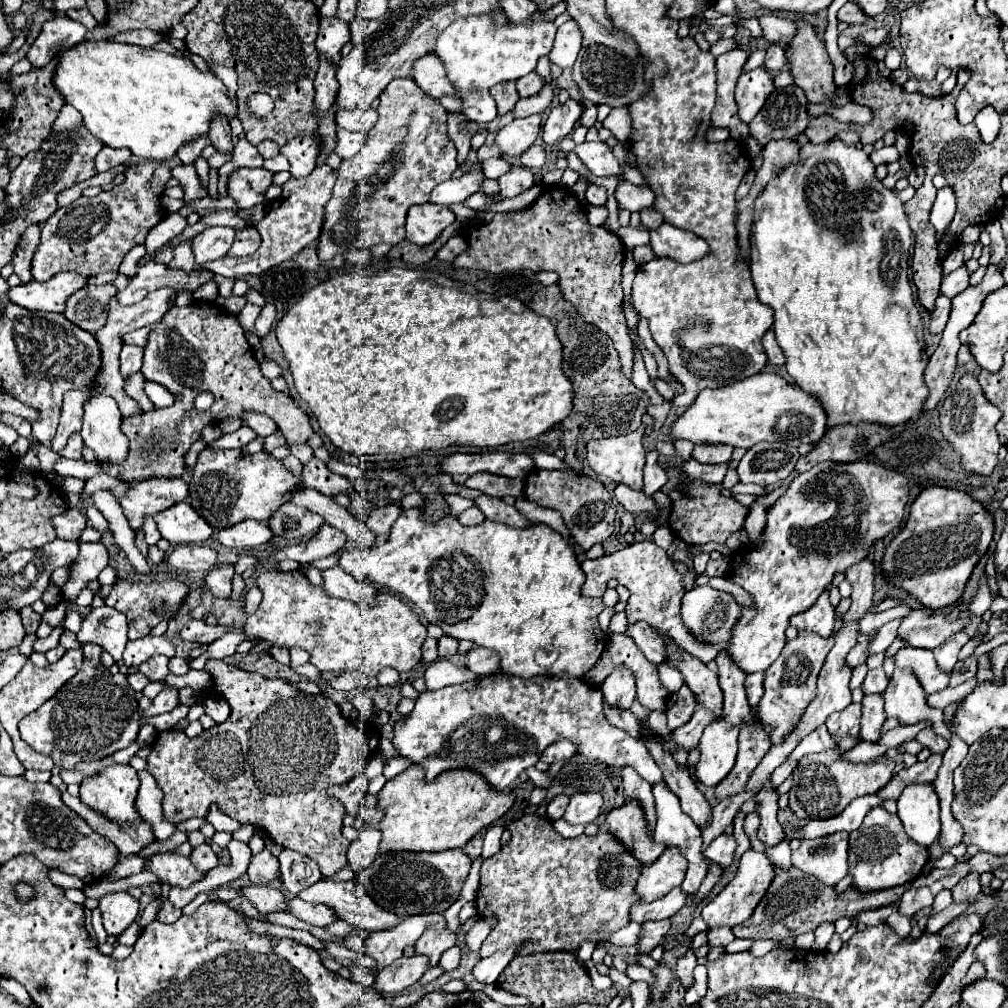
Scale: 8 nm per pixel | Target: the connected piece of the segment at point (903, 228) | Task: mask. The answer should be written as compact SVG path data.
M833 139L827 143L811 145L805 143L801 147L801 161L797 165L791 165L785 169L775 181L769 183L769 187L757 197L755 201L755 219L753 219L753 235L751 235L751 277L759 295L759 301L773 307L775 311L775 323L773 331L777 335L777 343L783 349L787 357L787 373L795 379L795 383L809 395L817 397L821 407L827 415L827 427L837 427L845 423L859 423L869 421L885 427L897 427L903 425L923 413L923 405L929 397L929 387L925 385L923 371L927 367L927 355L925 355L925 325L921 319L921 313L915 305L913 289L907 279L907 259L909 259L909 247L915 241L913 231L907 223L907 215L903 211L903 203L895 197L893 191L885 189L883 183L875 177L875 165L869 161L869 155L855 147L845 145L841 139Z

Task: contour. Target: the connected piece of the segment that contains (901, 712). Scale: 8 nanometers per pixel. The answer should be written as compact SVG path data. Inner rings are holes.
M895 671L889 687L883 693L885 717L899 719L901 725L915 725L921 721L931 721L933 731L937 731L950 741L950 731L945 727L943 711L931 709L925 701L927 693L919 687L919 681L911 671Z

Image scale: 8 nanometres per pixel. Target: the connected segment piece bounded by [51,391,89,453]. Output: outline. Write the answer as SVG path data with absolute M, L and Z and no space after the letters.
M69 391L63 401L63 413L61 413L61 423L51 439L51 451L61 451L67 445L67 439L79 431L81 427L81 415L83 415L83 403L87 401L87 393L81 391Z

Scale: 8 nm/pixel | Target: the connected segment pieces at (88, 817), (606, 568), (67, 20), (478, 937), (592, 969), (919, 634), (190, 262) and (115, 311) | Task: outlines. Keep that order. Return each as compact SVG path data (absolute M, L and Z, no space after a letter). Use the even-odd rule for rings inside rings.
M67 791L63 793L63 803L69 809L73 809L95 833L109 839L123 855L137 855L141 847L145 847L155 839L149 823L133 823L131 827L123 827L123 829L115 827L115 823L107 823L103 815L95 815L95 811L91 811L89 807L83 807L79 797L71 797Z
M651 539L627 545L625 549L611 553L611 555L603 555L599 559L585 559L585 561L581 561L581 569L587 577L581 587L581 593L585 597L601 597L607 589L607 581L617 579L619 585L627 587L630 592L625 609L627 613L631 613L631 615L626 613L629 623L635 623L635 621L649 623L651 627L671 635L671 639L675 639L675 643L679 643L685 651L689 651L703 663L717 657L717 653L719 653L717 647L707 647L703 643L695 643L695 639L691 639L691 635L687 635L687 629L683 627L683 623L679 619L679 599L683 597L685 591L691 589L697 573L695 571L687 571L685 575L677 573L673 569L673 563L669 561L667 553L661 547L657 547Z
M55 11L53 19L43 23L43 29L39 37L33 41L27 59L35 67L43 67L51 61L51 55L59 51L59 47L71 47L75 43L81 43L87 35L87 29L71 19L65 11Z
M477 919L477 923L475 923L475 927L467 933L467 937L465 937L465 951L467 953L477 953L479 951L479 947L481 947L481 943L483 943L483 939L489 935L489 931L493 929L493 919Z
M573 953L576 957L579 964L581 964L585 969L587 969L591 980L593 981L593 985L597 990L606 990L613 986L612 980L607 975L601 975L597 971L595 965L593 965L592 960L587 961L587 963L583 963L578 959L577 953Z
M911 611L901 619L901 625L897 629L897 637L903 639L911 647L923 647L923 649L935 649L945 639L955 635L957 631L967 629L969 637L975 635L975 631L985 633L987 623L981 621L981 617L971 617L967 611L959 613L959 619L949 623L945 619L945 613L925 613L925 611Z
M191 241L187 243L181 243L173 249L175 257L173 261L169 263L169 267L179 267L183 271L193 271L193 269L199 269L199 265L195 263L194 255L191 255Z
M163 287L159 291L153 291L151 295L147 295L141 303L135 303L131 306L123 306L117 297L111 297L111 303L109 303L109 315L107 319L107 325L103 327L103 331L97 331L95 333L95 339L99 339L99 345L103 347L103 379L99 379L99 383L103 383L103 393L113 393L113 399L117 401L123 417L131 417L131 415L143 415L143 409L139 407L137 401L133 401L125 389L123 389L123 377L119 375L119 351L121 351L121 335L129 333L129 331L135 331L135 329L141 329L145 325L151 325L151 323L157 323L159 319L163 319L163 315L167 313L167 299L171 297L171 291L179 293L179 289L169 289L169 287Z

